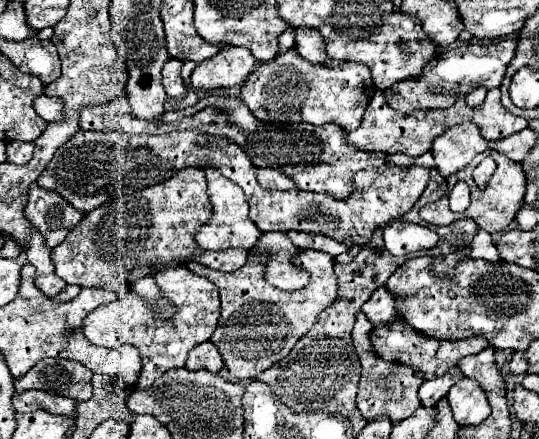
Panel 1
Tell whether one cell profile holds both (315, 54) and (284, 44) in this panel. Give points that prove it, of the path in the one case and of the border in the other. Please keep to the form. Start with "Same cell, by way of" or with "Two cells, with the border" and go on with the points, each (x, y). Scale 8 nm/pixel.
Two cells, with the border (294, 47), (296, 39), (294, 38), (295, 29)

